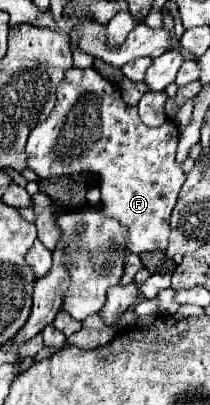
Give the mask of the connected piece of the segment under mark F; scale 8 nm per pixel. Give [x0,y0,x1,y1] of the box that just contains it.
[26,67,186,255]

